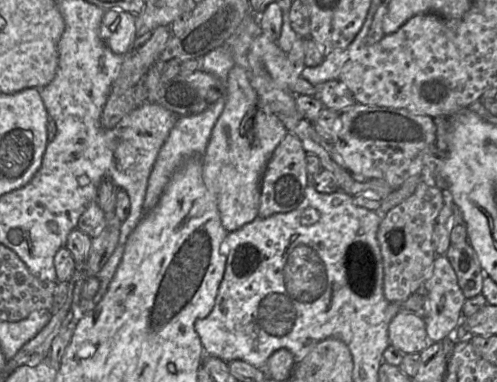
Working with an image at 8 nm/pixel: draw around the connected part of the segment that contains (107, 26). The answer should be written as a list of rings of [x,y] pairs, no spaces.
[[[123,10],[105,11],[100,36],[117,55],[125,55],[139,35],[138,17]]]

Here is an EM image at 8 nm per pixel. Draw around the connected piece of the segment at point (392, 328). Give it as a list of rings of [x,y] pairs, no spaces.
[[[410,310],[399,311],[388,327],[389,342],[403,354],[421,353],[430,343],[424,318]]]

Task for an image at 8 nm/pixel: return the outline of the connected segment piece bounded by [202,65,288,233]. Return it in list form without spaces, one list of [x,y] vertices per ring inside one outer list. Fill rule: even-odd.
[[[235,65],[226,84],[226,103],[202,157],[203,180],[217,197],[220,218],[230,233],[258,217],[262,179],[276,147],[287,134],[285,126],[265,111],[246,71]]]

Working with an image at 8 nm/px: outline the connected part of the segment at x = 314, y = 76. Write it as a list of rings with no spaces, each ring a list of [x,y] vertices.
[[[366,18],[357,36],[347,48],[332,52],[324,57],[322,62],[317,66],[306,66],[301,72],[301,77],[312,85],[330,80],[338,80],[343,65],[364,44],[372,21],[373,18]]]

